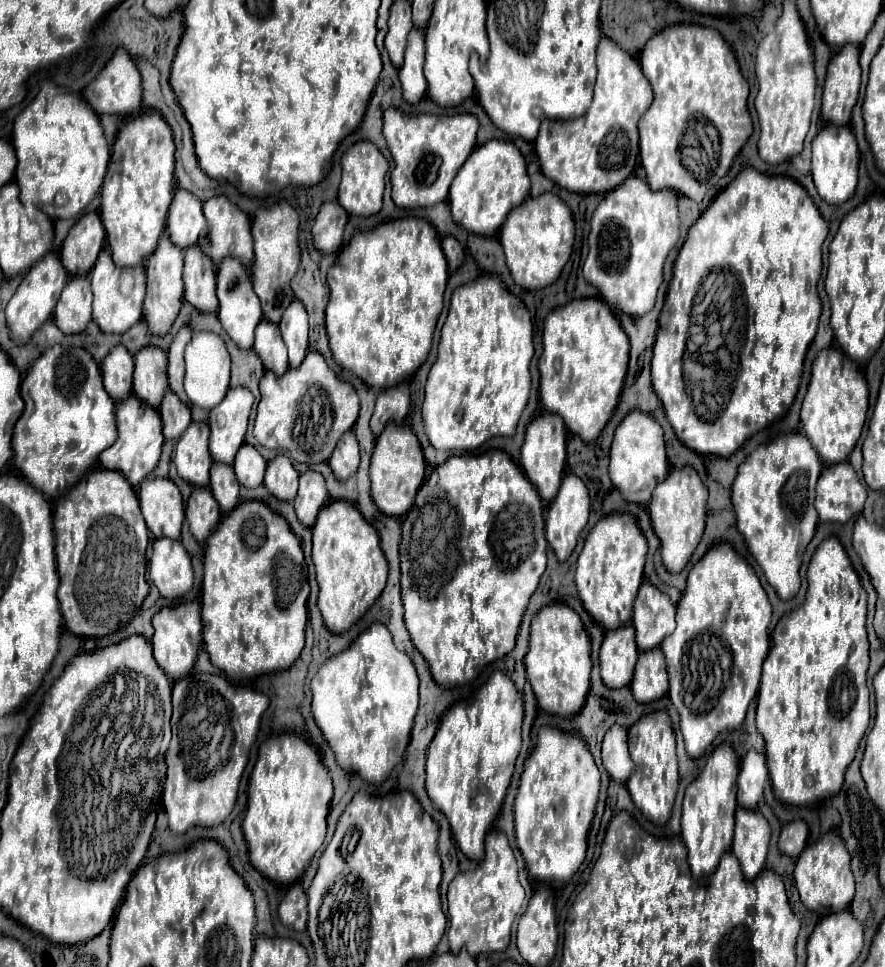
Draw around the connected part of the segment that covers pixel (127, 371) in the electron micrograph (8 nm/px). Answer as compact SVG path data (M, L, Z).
M115 346L101 364L103 386L113 400L125 400L133 394L135 360L123 346Z

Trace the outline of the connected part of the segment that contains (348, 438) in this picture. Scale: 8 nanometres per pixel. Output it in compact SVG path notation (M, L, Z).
M347 432L339 444L335 446L331 458L329 458L329 466L335 474L337 480L347 480L351 474L357 472L357 466L359 466L359 446L357 446L357 440L355 440L355 434L353 432Z

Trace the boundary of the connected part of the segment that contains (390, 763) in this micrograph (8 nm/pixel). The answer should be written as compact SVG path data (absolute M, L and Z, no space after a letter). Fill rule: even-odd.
M379 622L365 630L349 648L331 656L311 680L311 716L315 718L325 742L335 752L337 764L347 774L359 774L363 780L383 784L391 770L401 762L409 744L413 718L419 704L419 678L409 654L395 648L391 634Z

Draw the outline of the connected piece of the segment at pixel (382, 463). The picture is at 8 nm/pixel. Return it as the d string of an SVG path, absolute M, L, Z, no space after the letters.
M391 424L391 428L387 428L387 432L383 432L383 436L377 438L375 444L375 452L371 456L371 496L377 504L377 508L387 514L387 516L403 516L413 500L417 490L421 488L423 480L425 480L425 458L423 458L423 450L419 446L417 436L413 434L413 430L403 424Z

